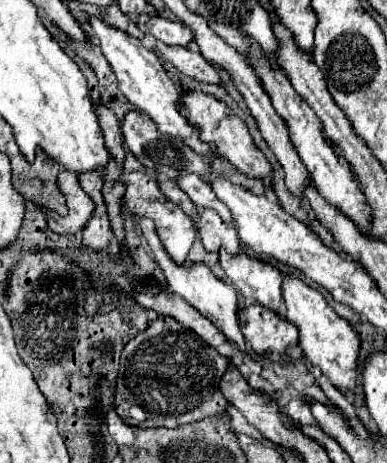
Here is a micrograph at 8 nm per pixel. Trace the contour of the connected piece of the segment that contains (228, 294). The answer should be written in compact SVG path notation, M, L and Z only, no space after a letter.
M137 219L137 223L141 225L143 237L147 239L149 247L151 247L151 251L153 251L153 257L155 257L155 261L159 263L159 267L163 269L163 273L165 273L167 283L171 285L171 289L173 289L179 297L183 297L191 307L195 307L203 317L207 317L231 343L235 343L235 345L239 347L239 351L249 353L247 343L245 343L245 337L243 337L243 333L241 333L241 329L239 329L237 291L235 291L235 287L223 283L223 281L217 279L217 277L213 277L213 273L211 273L209 267L205 267L205 265L193 265L191 269L175 265L175 263L169 259L169 255L165 253L165 249L161 247L161 241L157 239L157 233L155 233L155 229L153 229L153 221L151 221L151 219Z

